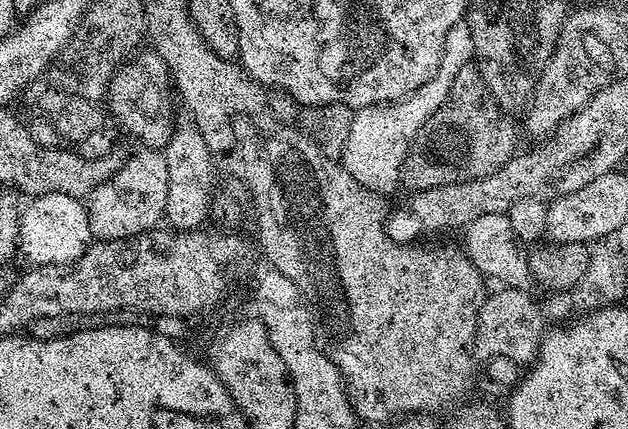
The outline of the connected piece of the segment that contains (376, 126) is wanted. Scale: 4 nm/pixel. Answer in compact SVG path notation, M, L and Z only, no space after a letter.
M467 20L454 23L446 35L445 46L442 47L442 63L438 63L438 75L430 79L430 83L422 83L418 91L400 101L392 101L389 105L371 105L354 112L354 124L350 126L350 136L346 139L346 151L342 164L362 187L381 195L389 195L400 185L402 163L406 159L406 151L410 143L422 131L422 127L446 103L450 95L450 87L454 87L454 78L462 67L473 64L474 35L470 35Z

